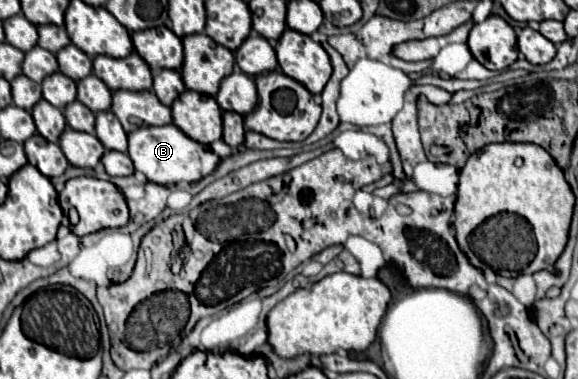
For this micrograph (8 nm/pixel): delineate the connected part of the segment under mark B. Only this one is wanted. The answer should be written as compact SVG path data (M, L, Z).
M142 126L128 134L128 156L134 162L134 168L142 172L150 182L168 186L178 182L198 182L202 176L208 176L216 170L220 158L204 144L190 140L178 126Z

